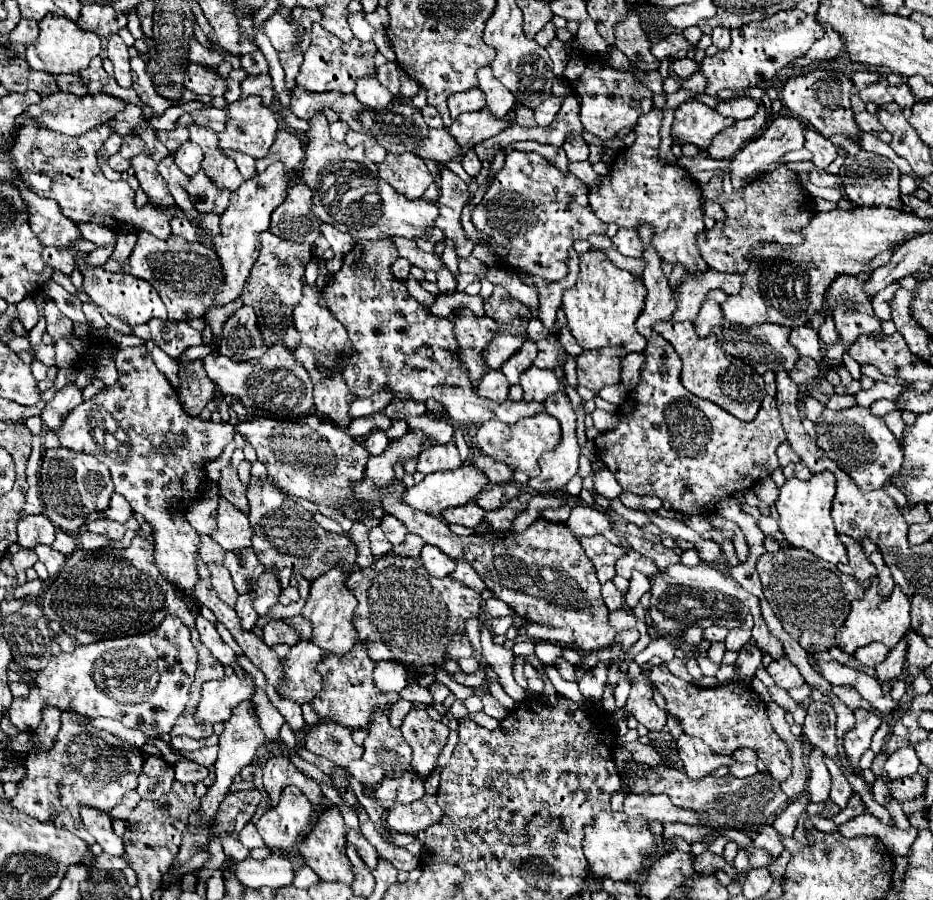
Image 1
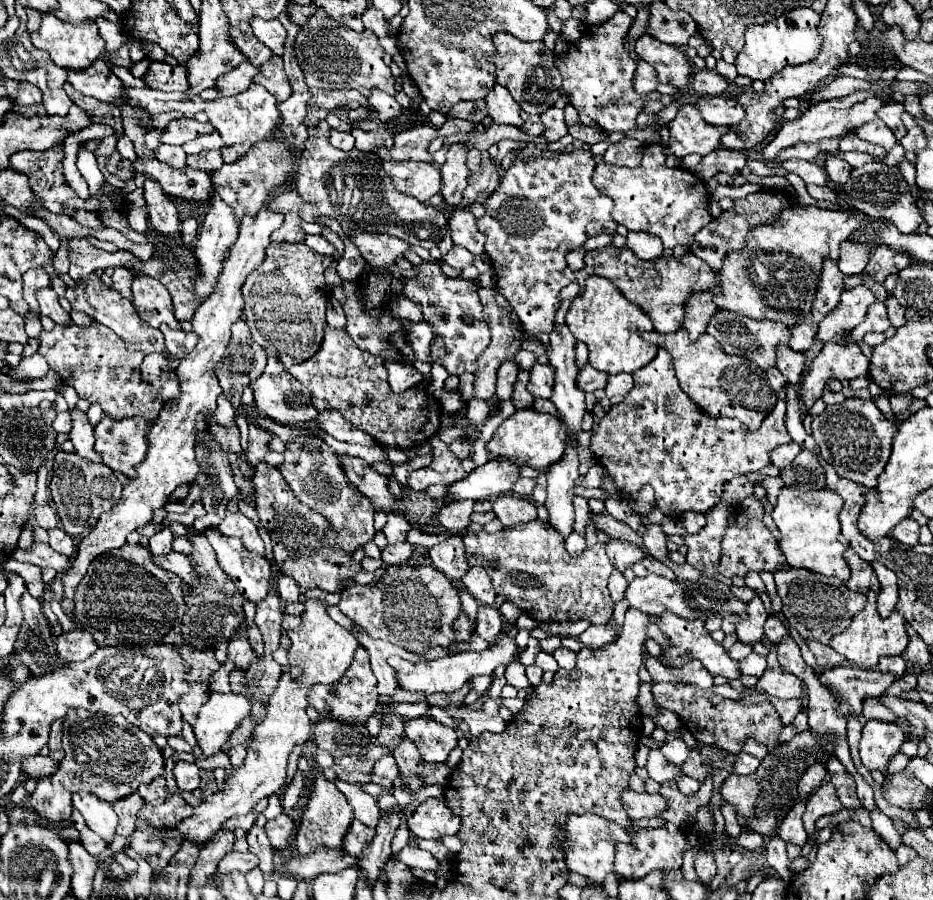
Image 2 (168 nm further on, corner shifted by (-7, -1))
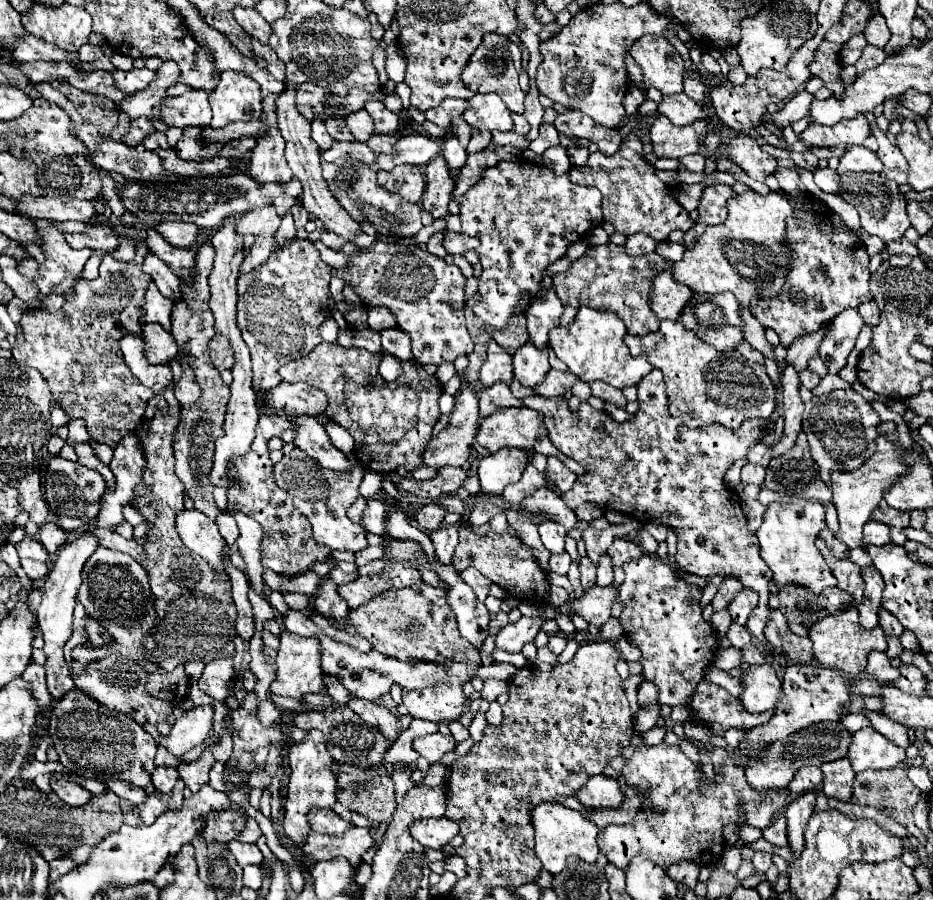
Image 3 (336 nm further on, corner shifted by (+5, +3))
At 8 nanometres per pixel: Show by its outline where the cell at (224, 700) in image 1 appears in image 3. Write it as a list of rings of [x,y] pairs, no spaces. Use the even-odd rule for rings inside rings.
[[[198,705],[190,711],[186,711],[170,729],[168,737],[160,737],[158,743],[164,745],[172,755],[182,757],[190,749],[204,743],[208,737],[208,731],[212,727],[214,707],[212,705]]]

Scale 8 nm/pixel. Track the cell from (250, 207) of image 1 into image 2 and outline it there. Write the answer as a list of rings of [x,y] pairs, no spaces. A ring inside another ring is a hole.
[[[266,205],[258,211],[256,217],[244,217],[238,241],[232,245],[230,257],[224,263],[224,271],[220,275],[220,283],[218,283],[216,291],[196,309],[196,313],[192,317],[192,331],[200,339],[198,339],[196,349],[188,357],[184,357],[180,361],[180,367],[176,369],[176,377],[180,383],[178,397],[170,399],[162,407],[158,419],[150,427],[146,459],[136,465],[136,477],[128,485],[124,485],[122,497],[118,499],[118,503],[110,511],[100,515],[96,527],[90,531],[90,535],[86,535],[82,539],[78,553],[74,557],[72,569],[66,575],[62,575],[62,585],[64,585],[62,609],[72,621],[76,615],[74,613],[74,593],[76,593],[76,587],[80,585],[82,577],[86,575],[92,559],[96,559],[100,553],[106,553],[110,549],[126,545],[128,533],[150,523],[154,517],[152,511],[160,509],[166,503],[168,493],[172,493],[180,483],[192,483],[196,479],[198,461],[194,457],[194,441],[196,441],[196,435],[200,431],[204,431],[204,427],[206,427],[204,417],[216,409],[216,397],[222,393],[214,369],[222,361],[224,349],[230,341],[230,327],[242,317],[244,299],[242,299],[240,287],[242,287],[244,279],[248,277],[248,273],[254,271],[264,261],[266,247],[270,245],[270,235],[272,235],[272,231],[276,231],[282,225],[282,221],[284,219],[282,219],[280,211],[278,213],[268,211]]]

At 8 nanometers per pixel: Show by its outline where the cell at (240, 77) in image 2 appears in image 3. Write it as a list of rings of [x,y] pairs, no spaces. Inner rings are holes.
[[[188,91],[182,97],[170,97],[162,107],[162,121],[170,127],[192,127],[192,125],[208,125],[210,105],[206,105],[208,91]]]

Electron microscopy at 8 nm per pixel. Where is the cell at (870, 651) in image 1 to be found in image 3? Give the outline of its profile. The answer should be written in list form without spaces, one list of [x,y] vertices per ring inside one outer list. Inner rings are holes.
[[[870,651],[868,655],[868,667],[866,673],[882,683],[892,683],[898,675],[898,669],[892,667],[888,655],[884,655],[882,651]]]

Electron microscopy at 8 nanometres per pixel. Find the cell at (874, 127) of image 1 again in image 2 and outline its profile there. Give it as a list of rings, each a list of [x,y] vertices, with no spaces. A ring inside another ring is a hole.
[[[896,101],[886,103],[882,109],[877,111],[878,117],[880,117],[894,133],[904,129],[904,123],[902,123],[902,119],[900,119],[902,113],[904,113],[904,105],[902,105],[902,103],[896,103]]]

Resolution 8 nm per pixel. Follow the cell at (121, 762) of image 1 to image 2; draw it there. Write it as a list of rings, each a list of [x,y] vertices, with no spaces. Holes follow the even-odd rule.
[[[70,709],[64,717],[62,740],[66,751],[64,761],[58,765],[54,775],[40,779],[36,791],[30,795],[32,809],[54,825],[72,823],[70,795],[74,791],[92,791],[98,799],[116,803],[116,799],[134,793],[140,783],[164,777],[164,757],[160,747],[150,735],[130,725],[122,715]]]

